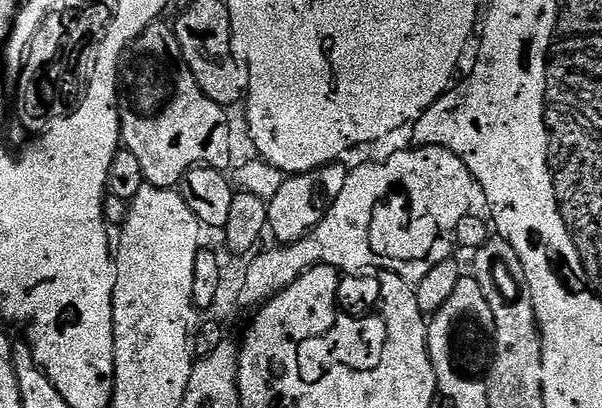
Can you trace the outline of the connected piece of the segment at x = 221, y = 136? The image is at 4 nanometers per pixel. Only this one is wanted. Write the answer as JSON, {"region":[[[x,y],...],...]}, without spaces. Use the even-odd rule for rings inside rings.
{"region":[[[165,22],[147,26],[128,49],[119,73],[119,111],[124,147],[139,158],[145,183],[176,189],[191,168],[228,169],[226,109],[201,93],[183,58],[177,33]]]}

